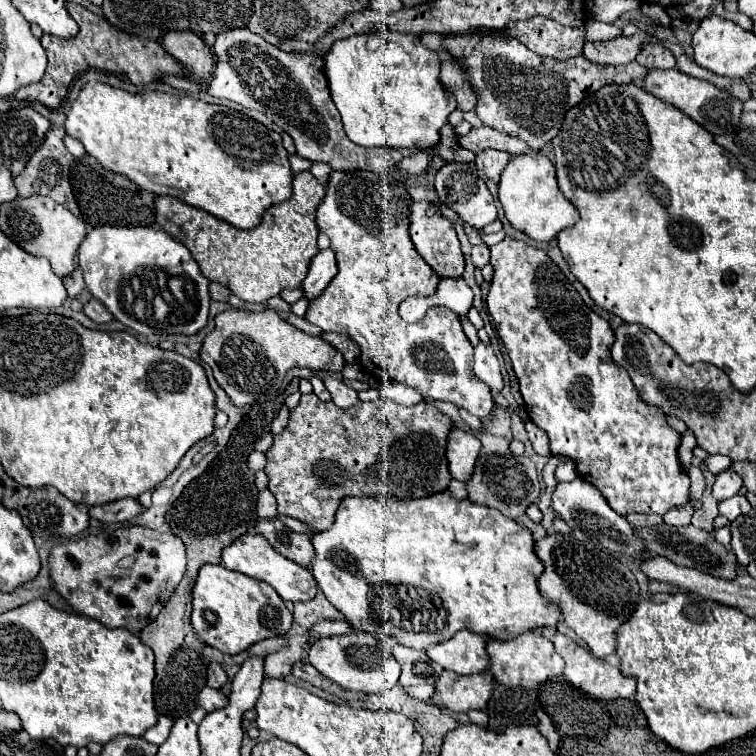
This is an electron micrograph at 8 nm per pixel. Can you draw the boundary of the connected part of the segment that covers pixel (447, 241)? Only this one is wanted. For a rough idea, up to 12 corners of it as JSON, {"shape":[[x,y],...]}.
{"shape":[[411,199],[409,237],[439,277],[465,263],[453,223]]}

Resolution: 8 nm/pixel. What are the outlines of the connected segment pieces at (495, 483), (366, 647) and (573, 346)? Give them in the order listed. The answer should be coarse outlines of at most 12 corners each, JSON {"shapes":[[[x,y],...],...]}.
{"shapes":[[[509,441],[483,443],[471,481],[473,503],[519,519],[539,497],[535,463]],[[363,631],[311,643],[307,661],[337,685],[389,691],[389,645]],[[491,247],[527,415],[619,515],[689,501],[681,435],[541,249]]]}

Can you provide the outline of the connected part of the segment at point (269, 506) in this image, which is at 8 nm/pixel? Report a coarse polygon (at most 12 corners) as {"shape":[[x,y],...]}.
{"shape":[[263,489],[257,497],[257,515],[273,519],[277,501]]}

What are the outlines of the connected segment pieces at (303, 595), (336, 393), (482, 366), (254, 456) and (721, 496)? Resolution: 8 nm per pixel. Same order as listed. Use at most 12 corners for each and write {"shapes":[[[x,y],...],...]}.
{"shapes":[[[257,533],[223,549],[231,571],[273,585],[283,601],[317,593],[311,571]],[[335,377],[325,379],[335,405],[343,409],[359,401],[357,391]],[[489,343],[475,347],[473,371],[491,387],[503,389],[503,377]],[[253,451],[247,457],[251,471],[259,471],[267,463],[265,453]],[[733,469],[717,475],[713,495],[717,501],[737,495],[741,477]]]}

